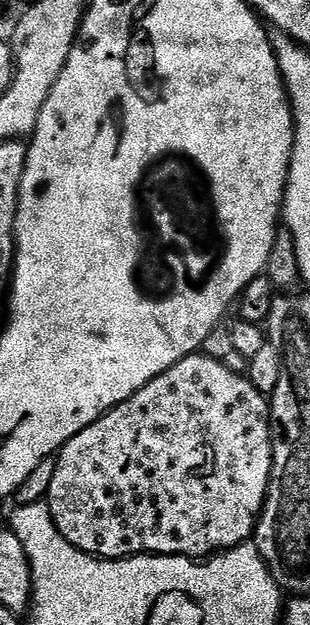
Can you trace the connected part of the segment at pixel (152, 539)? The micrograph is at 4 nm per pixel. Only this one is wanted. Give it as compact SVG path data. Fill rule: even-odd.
M193 354L186 358L182 358L174 366L170 366L170 370L158 374L158 378L154 378L149 384L142 386L142 390L138 390L130 398L126 398L126 402L114 406L106 415L99 416L90 426L86 426L86 430L82 430L74 438L70 438L70 442L66 442L64 447L60 449L58 455L55 457L55 462L54 479L50 481L50 490L46 497L47 510L52 516L52 524L62 534L62 538L66 538L66 542L70 542L78 550L85 552L87 556L94 556L105 560L118 560L129 556L139 556L141 554L211 558L221 552L228 551L229 548L237 548L239 544L247 544L253 539L256 523L262 514L264 503L266 502L266 494L268 493L268 486L270 484L270 470L272 469L272 422L270 419L270 400L269 397L262 395L262 393L251 384L245 373L230 370L226 366L222 366L222 362L218 362L209 356Z

